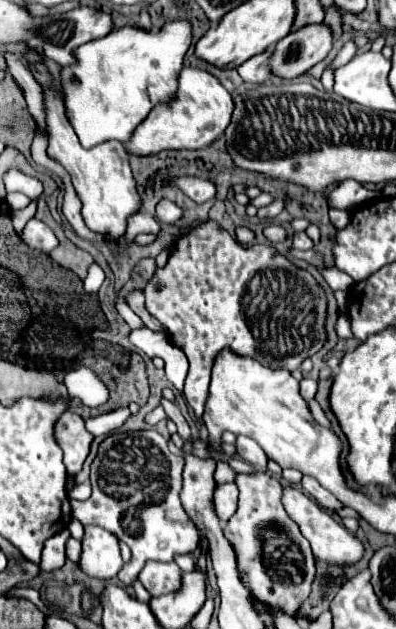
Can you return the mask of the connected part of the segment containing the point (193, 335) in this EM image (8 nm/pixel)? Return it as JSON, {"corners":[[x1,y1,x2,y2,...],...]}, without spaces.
{"corners":[[214,220,192,228,176,242,176,252,170,256,164,268,156,270,150,276,144,294,146,310,162,326,166,326,170,342,182,348,190,360,184,396,198,420,202,420,204,404,208,398,212,364,222,348,230,348,234,354,240,356,252,356,254,360,272,368,298,370,300,364,306,358,314,356,326,342,326,298,320,288,316,288,314,292,306,290,306,272,296,268,288,258,280,256,272,246,242,246]]}

